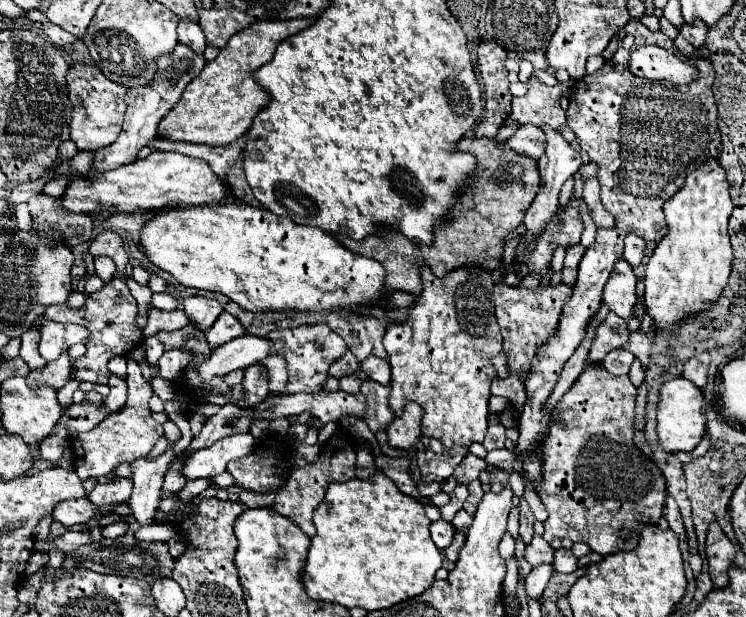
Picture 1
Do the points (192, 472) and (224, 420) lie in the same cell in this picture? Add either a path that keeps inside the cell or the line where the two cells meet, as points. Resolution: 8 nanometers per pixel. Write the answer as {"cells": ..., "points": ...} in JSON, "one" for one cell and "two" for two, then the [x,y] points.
{"cells":"two","points":[[193,453],[210,447],[222,438],[227,438],[234,434],[249,433]]}

